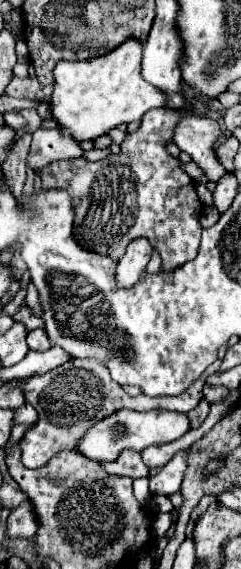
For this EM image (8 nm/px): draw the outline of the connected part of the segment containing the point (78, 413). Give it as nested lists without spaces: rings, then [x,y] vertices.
[[[71,358],[65,364],[49,370],[47,374],[35,374],[31,378],[25,378],[21,382],[21,390],[25,396],[25,402],[31,404],[37,414],[39,414],[39,422],[29,428],[21,442],[21,462],[25,464],[25,468],[41,468],[45,466],[55,454],[65,452],[65,450],[77,450],[79,440],[89,432],[89,428],[93,428],[99,420],[111,416],[113,412],[121,410],[121,408],[129,408],[129,410],[153,410],[153,408],[165,408],[165,410],[177,410],[177,412],[189,412],[193,410],[199,400],[203,398],[203,386],[207,376],[211,376],[213,372],[217,372],[221,366],[221,360],[213,362],[197,382],[193,382],[193,386],[189,386],[183,394],[179,396],[129,396],[117,382],[111,380],[109,370],[105,368],[105,364],[101,364],[99,360],[77,360]]]

